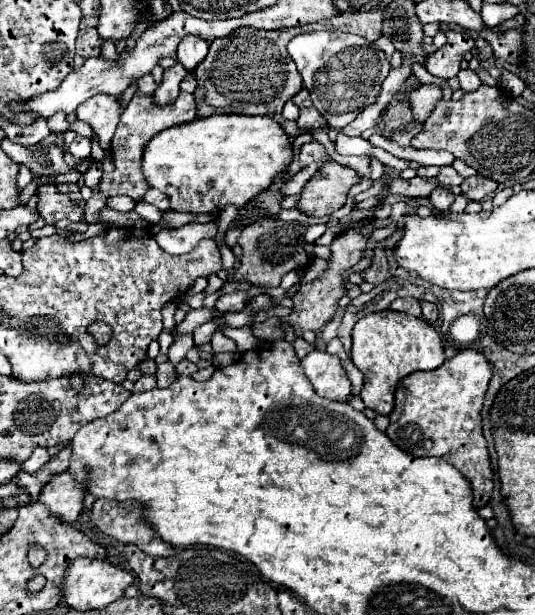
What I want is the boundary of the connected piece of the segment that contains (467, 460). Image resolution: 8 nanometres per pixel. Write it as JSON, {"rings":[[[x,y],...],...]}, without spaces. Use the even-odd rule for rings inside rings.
{"rings":[[[474,349],[458,351],[452,359],[448,359],[442,367],[438,367],[434,371],[416,371],[398,385],[396,407],[390,413],[390,427],[386,429],[386,435],[402,451],[406,451],[414,457],[444,457],[444,461],[448,461],[460,473],[464,473],[468,477],[468,481],[472,483],[476,509],[484,507],[490,501],[492,489],[494,489],[494,481],[492,481],[494,471],[490,467],[490,455],[488,455],[488,445],[486,445],[486,439],[482,433],[482,415],[480,415],[490,379],[492,379],[492,365],[488,363],[488,359],[482,353],[478,353]]]}

